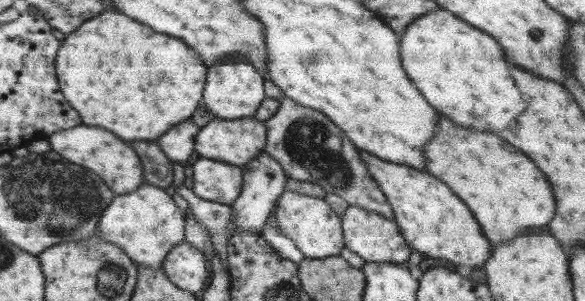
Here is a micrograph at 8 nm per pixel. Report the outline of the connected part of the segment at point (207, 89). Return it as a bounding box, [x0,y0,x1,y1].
[204,55,264,120]

